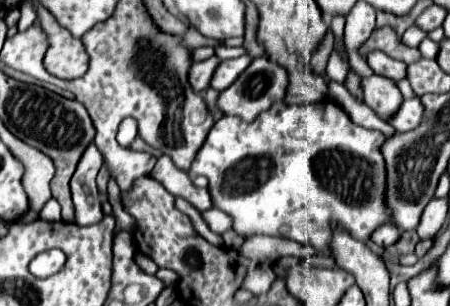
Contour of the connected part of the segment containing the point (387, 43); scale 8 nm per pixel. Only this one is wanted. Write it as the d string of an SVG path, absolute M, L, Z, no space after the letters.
M389 25L379 27L379 29L373 29L371 37L359 47L359 55L365 57L365 53L371 53L373 49L383 51L389 57L393 57L397 61L403 61L407 65L421 59L421 51L419 49L413 49L413 47L407 47L401 41L401 37L395 33L395 29L389 27Z

